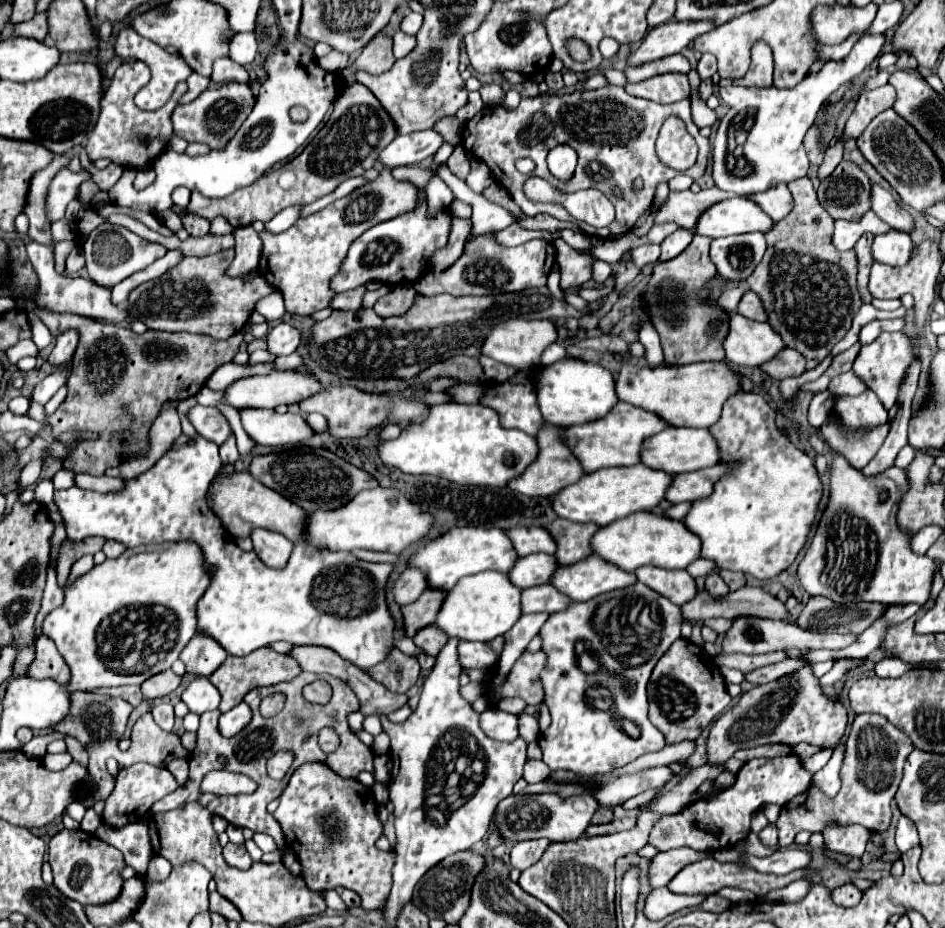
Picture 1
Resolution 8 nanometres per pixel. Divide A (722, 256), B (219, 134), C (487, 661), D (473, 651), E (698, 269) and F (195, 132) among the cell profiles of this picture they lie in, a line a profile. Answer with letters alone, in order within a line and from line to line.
A
B F
C D
E

